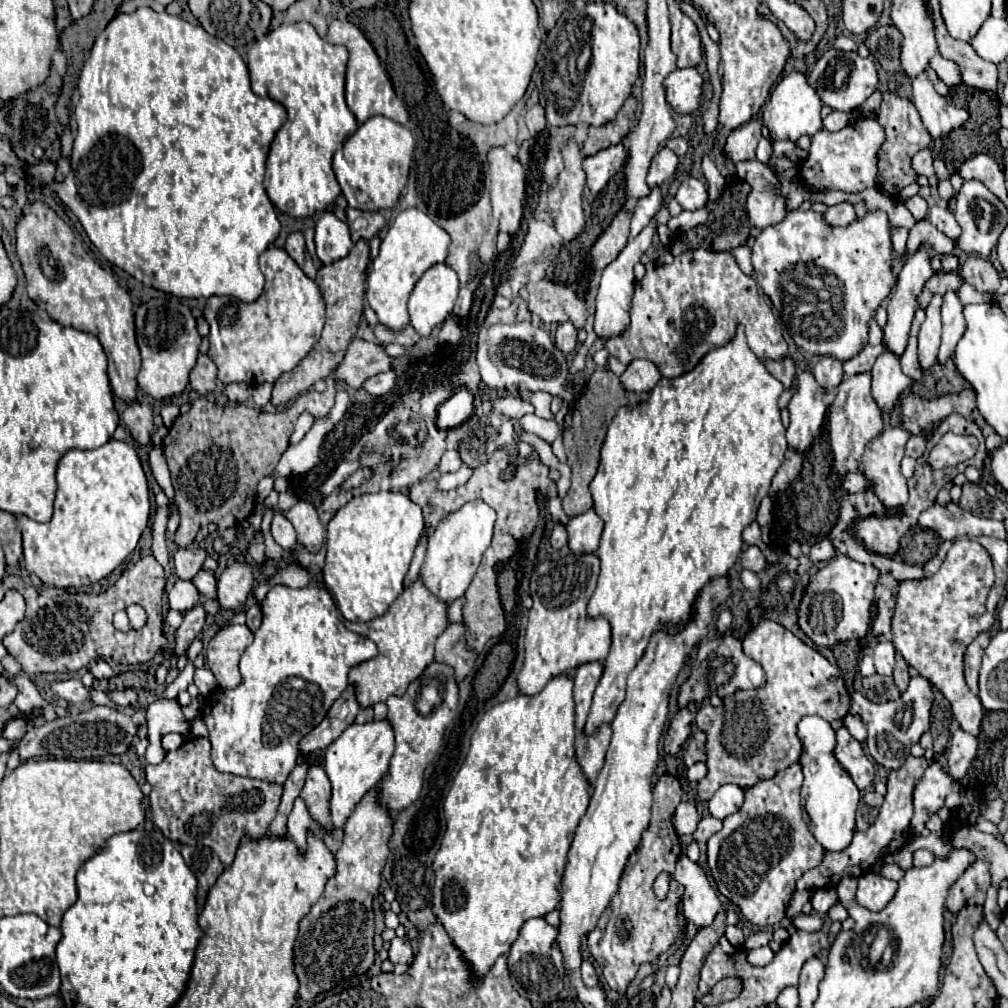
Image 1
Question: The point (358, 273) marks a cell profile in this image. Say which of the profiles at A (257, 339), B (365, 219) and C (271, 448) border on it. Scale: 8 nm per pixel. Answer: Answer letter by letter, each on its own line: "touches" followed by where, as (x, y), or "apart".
A: touches (320, 333)
B: touches (360, 239)
C: touches (294, 399)

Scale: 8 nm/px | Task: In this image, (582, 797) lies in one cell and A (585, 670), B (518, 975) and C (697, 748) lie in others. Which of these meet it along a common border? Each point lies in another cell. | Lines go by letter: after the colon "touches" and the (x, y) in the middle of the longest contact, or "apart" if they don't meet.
A: touches (574, 701)
B: touches (520, 929)
C: apart

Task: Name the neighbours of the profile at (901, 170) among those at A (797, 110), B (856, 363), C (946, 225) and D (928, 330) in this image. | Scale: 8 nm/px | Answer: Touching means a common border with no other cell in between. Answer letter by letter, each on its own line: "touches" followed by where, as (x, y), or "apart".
A: apart
B: apart
C: apart
D: apart

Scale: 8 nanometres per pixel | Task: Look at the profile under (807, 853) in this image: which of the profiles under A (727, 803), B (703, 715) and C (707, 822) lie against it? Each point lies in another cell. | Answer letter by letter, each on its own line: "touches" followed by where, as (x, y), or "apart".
A: touches (739, 808)
B: touches (771, 777)
C: touches (717, 832)

